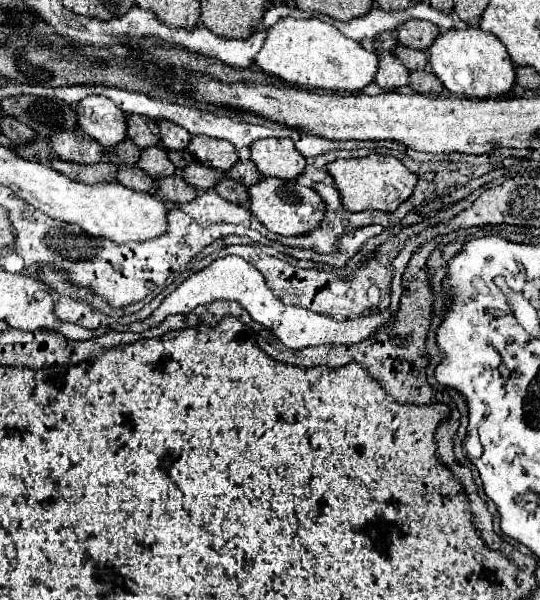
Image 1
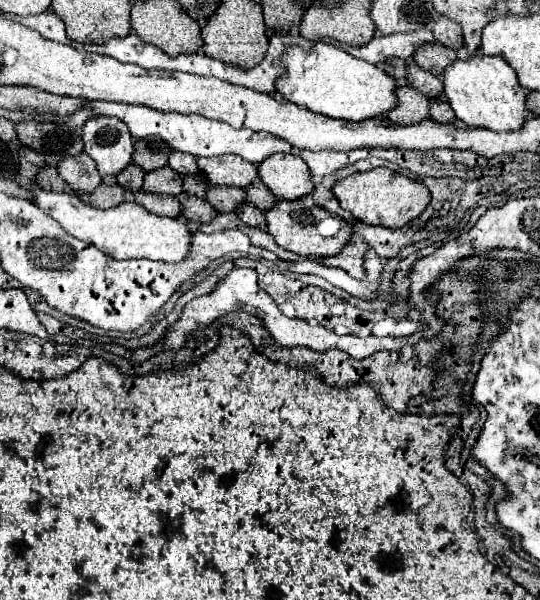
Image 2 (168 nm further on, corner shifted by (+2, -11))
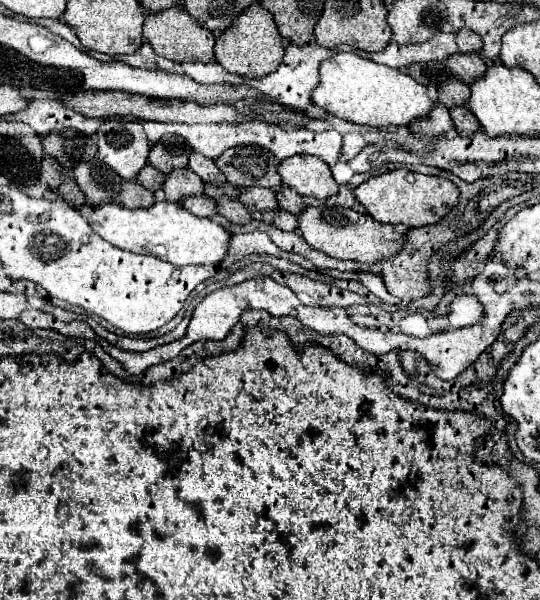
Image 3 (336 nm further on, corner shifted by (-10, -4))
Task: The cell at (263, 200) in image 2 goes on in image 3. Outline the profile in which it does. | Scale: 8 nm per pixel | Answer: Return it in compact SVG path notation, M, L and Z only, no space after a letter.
M282 186L282 188L276 192L276 196L278 196L278 204L280 204L280 208L286 210L286 212L298 214L298 212L306 206L304 200L302 200L302 196L296 194L296 192L294 192L292 188L288 188L288 186Z

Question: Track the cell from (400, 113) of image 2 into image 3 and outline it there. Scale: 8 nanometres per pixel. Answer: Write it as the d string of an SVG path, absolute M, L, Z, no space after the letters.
M434 102L432 112L428 112L428 116L422 116L420 120L412 120L412 124L408 126L408 130L412 134L420 132L420 134L426 134L426 136L442 136L450 128L454 128L454 124L450 120L448 108L442 106L440 102Z

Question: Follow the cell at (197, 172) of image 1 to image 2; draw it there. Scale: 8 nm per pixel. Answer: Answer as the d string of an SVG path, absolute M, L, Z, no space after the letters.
M210 187L206 199L218 213L232 213L246 203L246 191L236 187Z

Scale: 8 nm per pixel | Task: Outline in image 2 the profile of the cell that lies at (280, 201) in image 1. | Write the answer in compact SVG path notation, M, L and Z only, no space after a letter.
M304 199L278 201L274 209L266 211L266 219L268 219L268 231L276 239L276 243L302 257L334 257L352 239L352 227L348 221L316 205L306 207Z

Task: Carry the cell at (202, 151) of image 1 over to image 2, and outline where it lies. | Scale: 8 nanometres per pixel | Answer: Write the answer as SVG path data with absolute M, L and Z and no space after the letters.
M238 155L222 157L202 157L198 159L200 171L208 177L210 185L232 185L232 187L250 187L258 177L258 167L244 161Z

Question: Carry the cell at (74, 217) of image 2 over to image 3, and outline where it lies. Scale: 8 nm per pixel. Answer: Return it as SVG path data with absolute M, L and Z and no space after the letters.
M156 202L148 208L124 208L118 204L100 204L92 206L90 228L102 236L106 242L118 246L120 250L150 254L160 260L166 260L174 266L186 264L218 264L228 248L230 232L226 232L218 222L210 218L198 218L186 212L176 202Z

